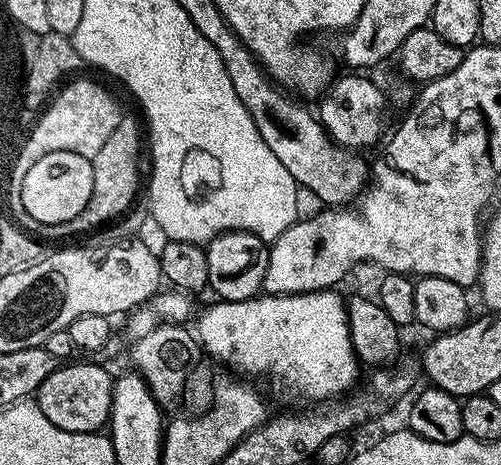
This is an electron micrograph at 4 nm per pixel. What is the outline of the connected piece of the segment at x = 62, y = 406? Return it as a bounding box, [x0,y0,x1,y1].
[37,362,113,433]

